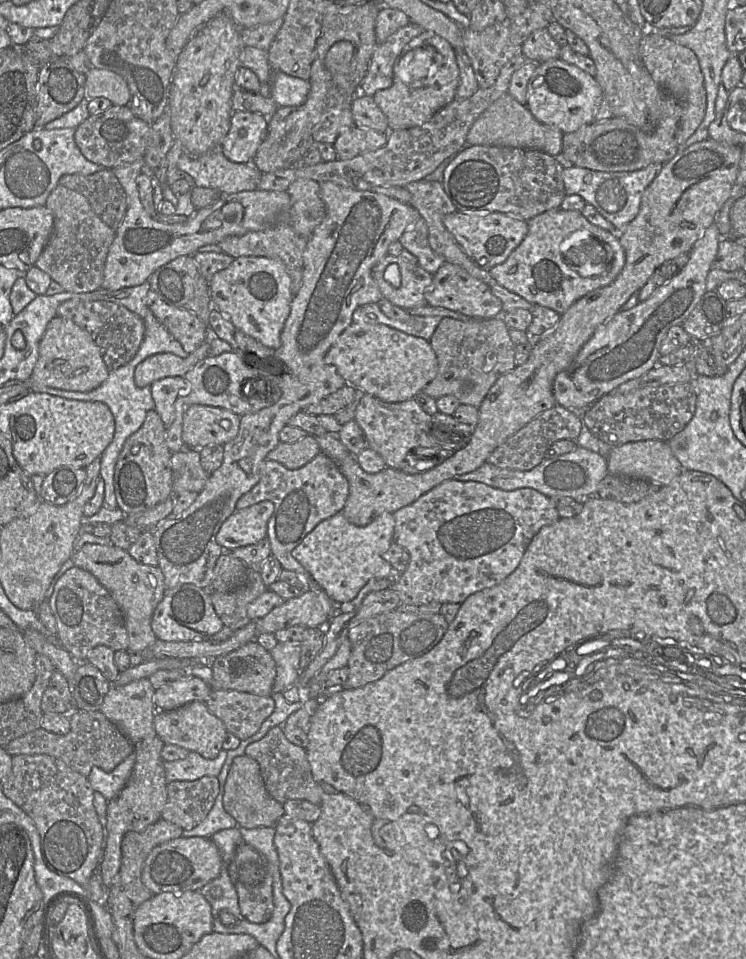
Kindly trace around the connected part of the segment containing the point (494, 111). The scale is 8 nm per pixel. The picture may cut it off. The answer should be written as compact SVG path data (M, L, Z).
M509 93L493 102L473 123L466 137L467 145L495 145L534 149L552 156L561 154L564 133L539 122L525 106Z

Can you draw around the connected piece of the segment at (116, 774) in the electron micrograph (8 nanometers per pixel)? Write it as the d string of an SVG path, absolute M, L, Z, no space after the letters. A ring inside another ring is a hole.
M134 752L122 761L113 771L106 772L93 767L88 777L94 791L102 793L109 801L119 795L126 786L135 764Z

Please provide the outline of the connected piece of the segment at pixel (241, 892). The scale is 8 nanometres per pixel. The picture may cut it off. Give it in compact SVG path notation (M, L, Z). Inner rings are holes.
M242 842L227 866L231 882L236 888L239 908L244 918L251 923L267 922L273 913L273 876L265 857L256 849Z

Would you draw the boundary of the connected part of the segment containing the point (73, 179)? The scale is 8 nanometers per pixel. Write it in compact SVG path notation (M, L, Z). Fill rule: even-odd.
M105 168L91 175L66 174L59 179L60 185L83 195L94 213L112 230L116 231L127 211L126 193L112 169Z

